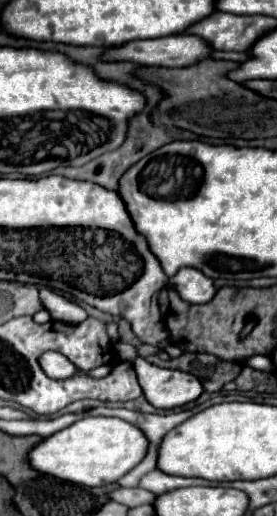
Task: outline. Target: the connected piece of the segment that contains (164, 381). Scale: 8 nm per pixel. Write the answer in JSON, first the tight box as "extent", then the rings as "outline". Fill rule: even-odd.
{"extent":[134,357,204,409],"outline":[[[142,357],[134,359],[134,369],[138,373],[144,397],[156,409],[174,409],[196,401],[204,393],[202,383],[192,373],[162,369]]]}

